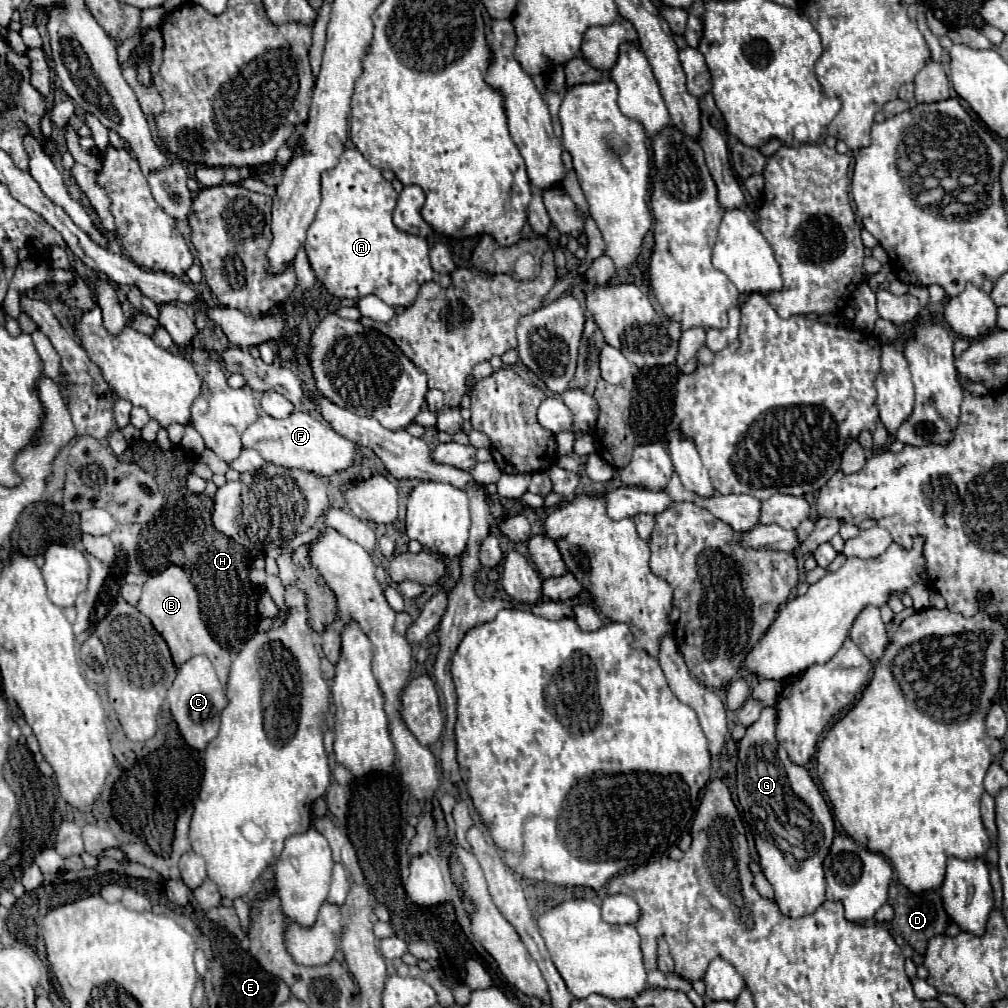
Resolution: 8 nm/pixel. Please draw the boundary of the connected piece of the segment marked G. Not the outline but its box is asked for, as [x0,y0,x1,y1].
[738,706,834,918]

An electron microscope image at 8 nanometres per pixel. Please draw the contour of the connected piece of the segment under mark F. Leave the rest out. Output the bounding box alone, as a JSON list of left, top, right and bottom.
[242,412,366,476]

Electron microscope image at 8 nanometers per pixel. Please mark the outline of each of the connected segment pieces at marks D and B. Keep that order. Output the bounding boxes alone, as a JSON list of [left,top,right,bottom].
[[888,884,948,954],[136,566,230,686]]

